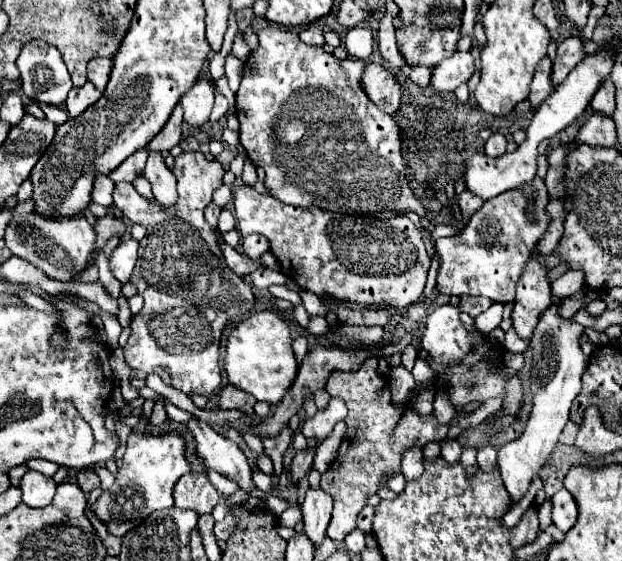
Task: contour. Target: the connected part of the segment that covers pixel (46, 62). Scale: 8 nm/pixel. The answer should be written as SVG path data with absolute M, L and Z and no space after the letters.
M40 39L30 41L24 45L16 63L24 81L22 91L30 99L38 99L52 107L64 105L72 81L56 47Z

